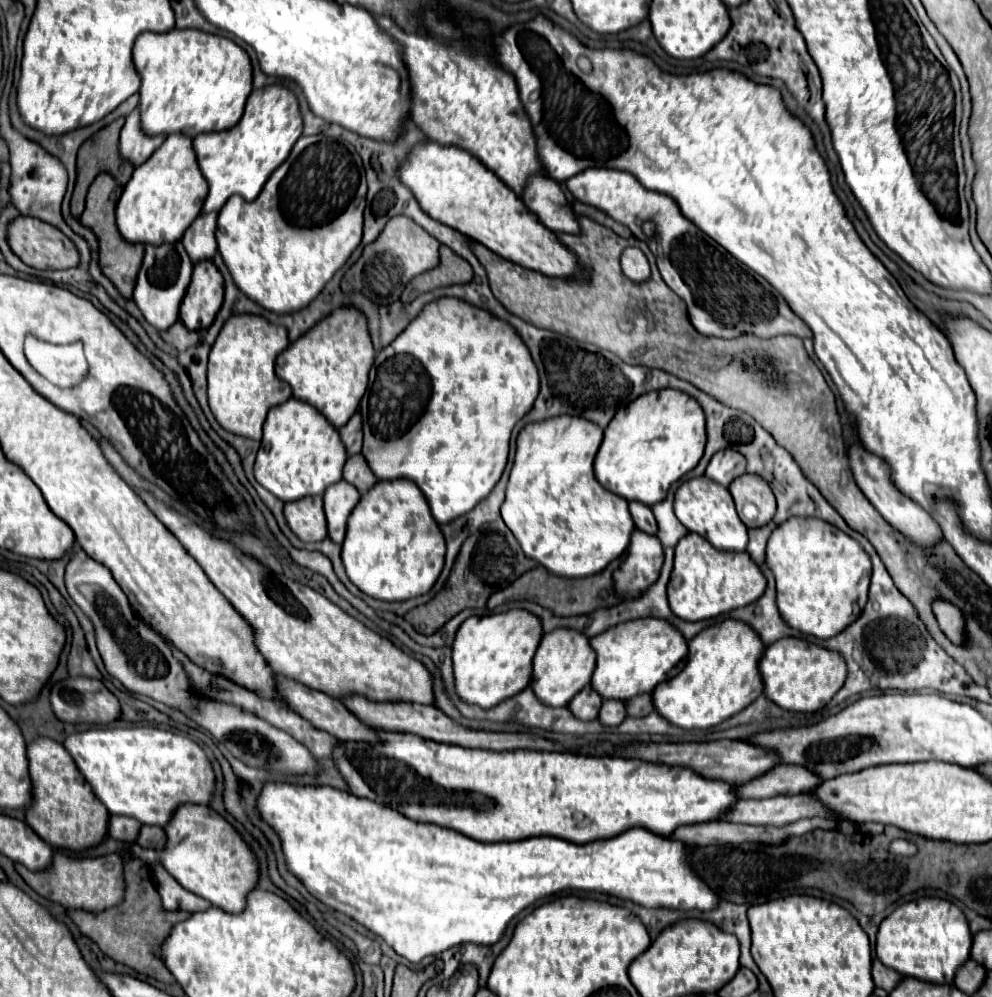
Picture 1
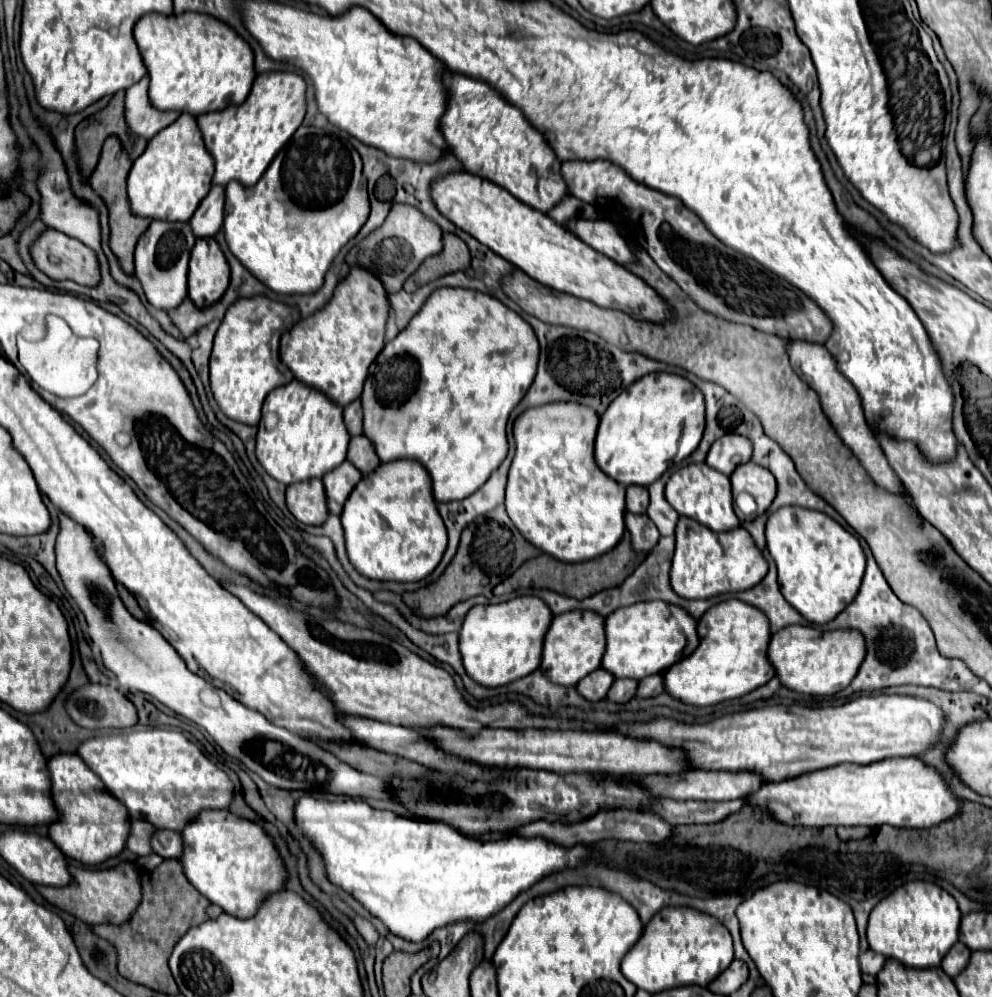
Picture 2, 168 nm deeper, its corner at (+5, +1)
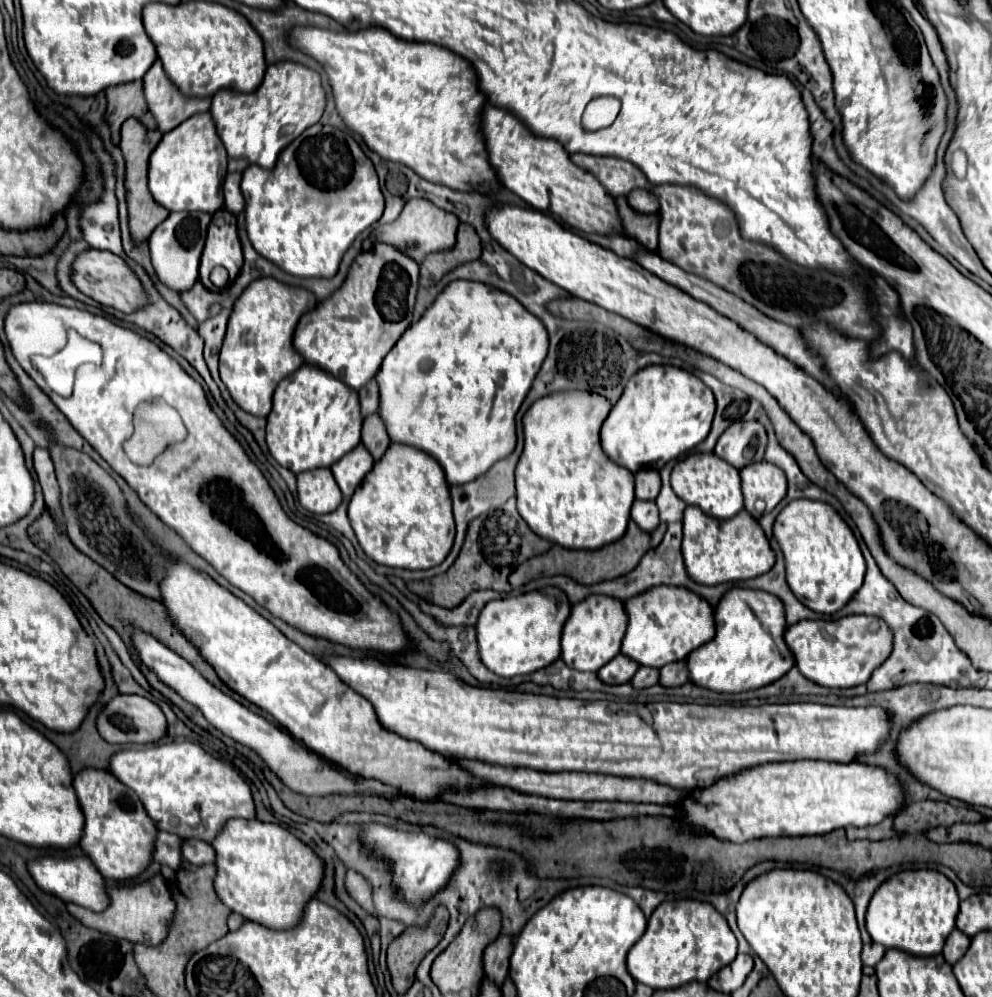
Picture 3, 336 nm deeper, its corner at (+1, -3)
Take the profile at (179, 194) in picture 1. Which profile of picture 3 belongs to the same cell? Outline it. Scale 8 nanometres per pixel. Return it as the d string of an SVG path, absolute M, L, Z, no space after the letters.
M195 114L187 122L163 134L149 158L147 186L153 200L169 212L207 212L215 214L223 206L221 184L227 170L227 152L215 132L211 114Z

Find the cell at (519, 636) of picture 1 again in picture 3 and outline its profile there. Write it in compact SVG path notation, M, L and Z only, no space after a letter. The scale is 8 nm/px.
M557 588L489 602L475 626L481 662L501 678L525 676L545 668L559 658L559 636L569 610L567 596Z

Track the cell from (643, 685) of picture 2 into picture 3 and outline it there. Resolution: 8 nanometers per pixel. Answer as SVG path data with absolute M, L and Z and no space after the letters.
M685 660L667 664L667 666L663 666L659 670L659 684L661 686L675 688L675 686L683 686L685 682L687 682L687 666L685 666Z

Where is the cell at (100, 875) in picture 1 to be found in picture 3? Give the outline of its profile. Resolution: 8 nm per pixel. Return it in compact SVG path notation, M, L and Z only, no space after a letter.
M155 874L153 878L139 882L139 884L123 884L123 886L107 886L105 888L109 896L109 906L103 912L93 912L87 908L81 908L77 904L67 904L67 910L71 916L75 916L81 924L87 928L107 932L111 936L119 936L129 942L139 944L159 944L163 936L167 934L167 924L173 916L175 902L167 890L165 878L161 874Z

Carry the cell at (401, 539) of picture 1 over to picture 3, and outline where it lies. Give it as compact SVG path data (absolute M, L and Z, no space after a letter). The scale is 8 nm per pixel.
M391 444L383 454L383 460L375 462L373 470L363 478L363 484L351 496L349 522L363 552L381 566L403 570L427 570L439 566L447 558L455 538L451 498L447 482L443 480L443 468L439 468L439 464L435 464L435 460L431 460L425 452L403 444Z

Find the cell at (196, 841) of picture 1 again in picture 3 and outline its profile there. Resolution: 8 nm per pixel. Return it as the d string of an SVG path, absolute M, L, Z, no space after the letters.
M233 818L223 824L211 846L217 866L213 878L215 894L231 912L265 928L291 928L323 878L323 862L313 850L277 824Z

